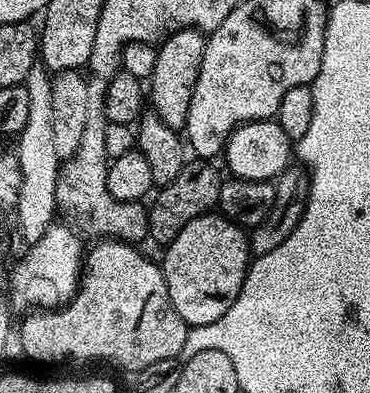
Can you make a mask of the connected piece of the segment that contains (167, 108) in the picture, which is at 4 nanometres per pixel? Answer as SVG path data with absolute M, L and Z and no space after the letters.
M179 30L167 35L159 43L152 69L152 77L147 79L146 94L150 99L150 110L170 129L180 132L186 124L190 112L190 96L194 96L194 84L198 80L198 70L202 68L205 35L199 30Z

